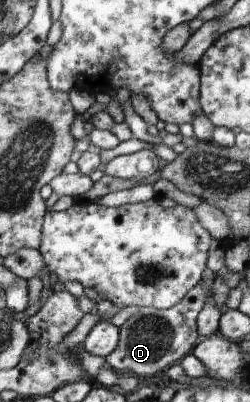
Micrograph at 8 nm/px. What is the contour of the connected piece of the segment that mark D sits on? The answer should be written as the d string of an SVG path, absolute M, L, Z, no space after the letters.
M201 280L177 305L169 309L140 306L120 327L119 345L105 358L105 361L119 375L133 375L141 379L153 377L159 371L181 363L201 341L198 333L198 315L206 306L209 290L210 285Z

